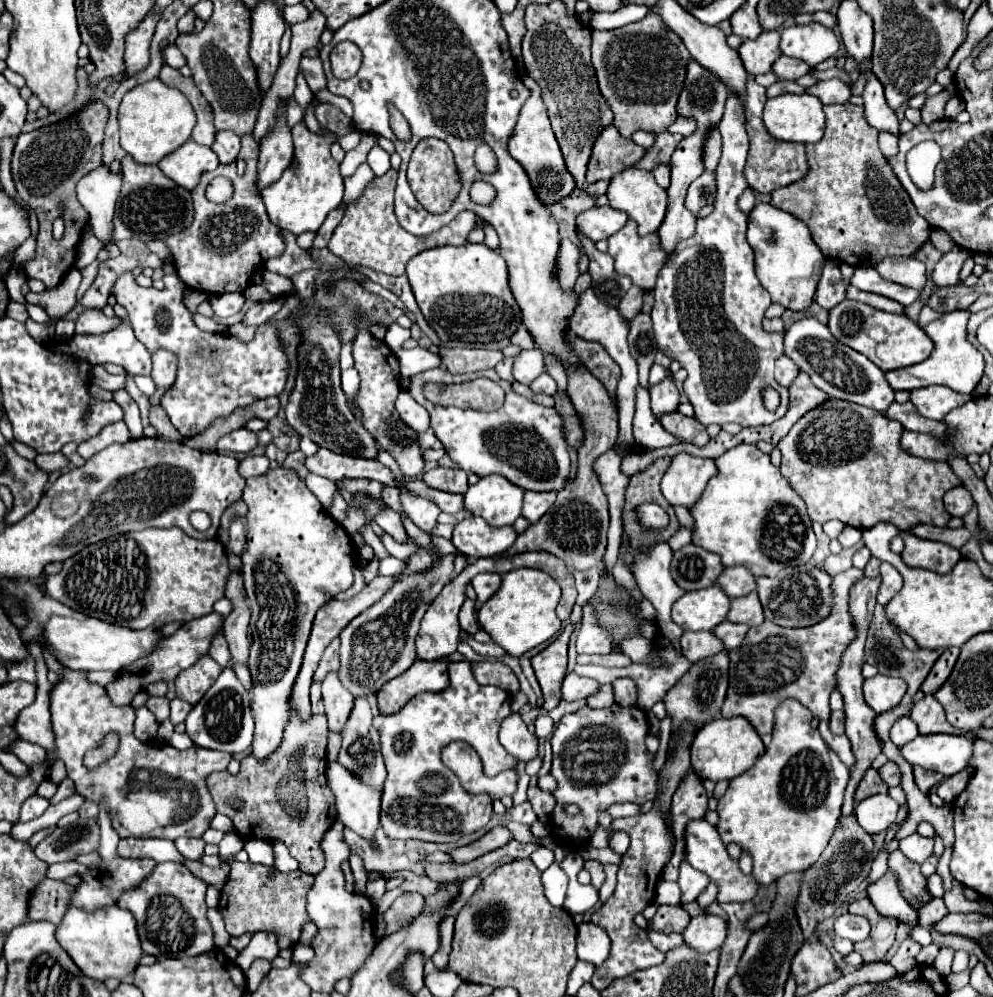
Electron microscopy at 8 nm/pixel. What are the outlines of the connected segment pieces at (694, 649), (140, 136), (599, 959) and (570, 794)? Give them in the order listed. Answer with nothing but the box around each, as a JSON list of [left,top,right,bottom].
[[682,631,724,661],[118,79,196,163],[578,923,610,967],[552,703,658,851]]

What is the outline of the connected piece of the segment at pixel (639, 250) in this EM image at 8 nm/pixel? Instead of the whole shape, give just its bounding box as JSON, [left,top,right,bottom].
[608,219,668,291]

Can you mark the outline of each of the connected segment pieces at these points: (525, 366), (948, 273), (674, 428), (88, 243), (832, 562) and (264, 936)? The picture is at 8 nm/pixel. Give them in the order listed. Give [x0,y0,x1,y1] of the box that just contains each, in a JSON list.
[[514,349,544,385],[934,247,970,287],[660,411,710,447],[76,231,102,269],[824,541,864,575],[234,931,278,971]]

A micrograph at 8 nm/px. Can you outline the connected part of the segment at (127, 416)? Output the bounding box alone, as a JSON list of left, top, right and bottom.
[114,389,142,439]

